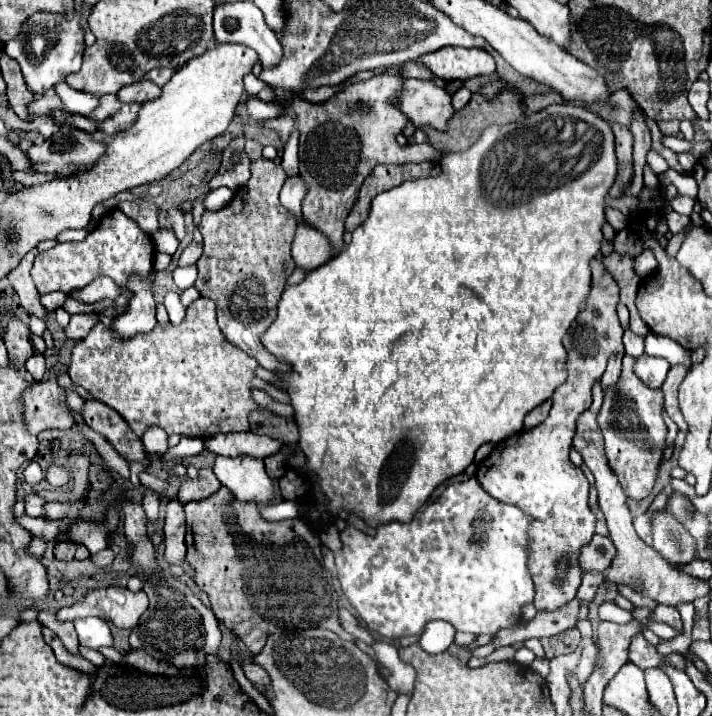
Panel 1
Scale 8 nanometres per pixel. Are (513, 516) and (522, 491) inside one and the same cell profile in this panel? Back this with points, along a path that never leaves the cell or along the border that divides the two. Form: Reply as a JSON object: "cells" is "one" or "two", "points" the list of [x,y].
{"cells":"two","points":[[475,477],[478,479],[480,486],[492,498],[519,506],[531,517],[531,524],[528,530],[529,569],[535,584],[535,593]]}

